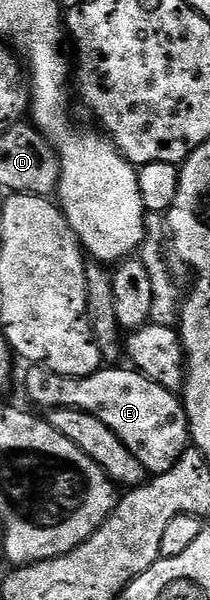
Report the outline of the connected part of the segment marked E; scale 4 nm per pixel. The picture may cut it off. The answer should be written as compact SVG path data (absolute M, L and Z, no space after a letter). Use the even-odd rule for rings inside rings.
M30 366L26 372L26 392L32 403L45 410L78 408L100 418L100 422L140 458L147 473L159 476L172 470L191 443L185 403L133 368L114 367L118 366L103 366L90 376L61 376L41 366Z

